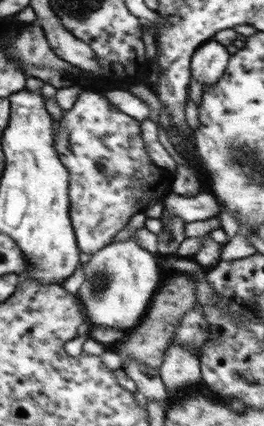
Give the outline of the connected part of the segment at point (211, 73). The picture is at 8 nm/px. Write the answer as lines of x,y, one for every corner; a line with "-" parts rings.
215,39
202,43
191,58
191,78
204,86
216,84
224,74
229,56
226,46

